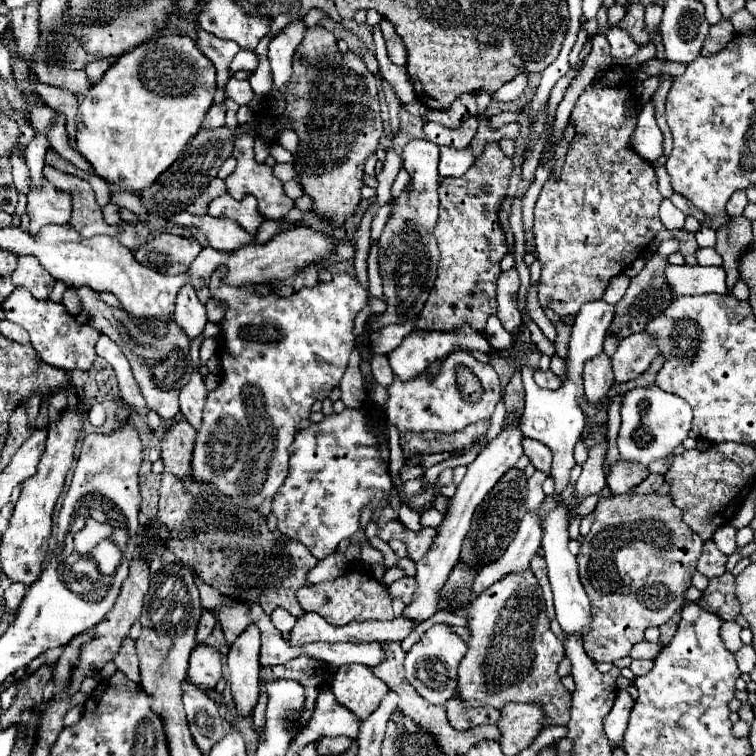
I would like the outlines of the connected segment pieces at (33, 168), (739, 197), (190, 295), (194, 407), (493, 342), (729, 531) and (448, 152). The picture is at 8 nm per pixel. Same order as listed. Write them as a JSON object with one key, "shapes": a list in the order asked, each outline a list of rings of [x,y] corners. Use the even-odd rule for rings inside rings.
{"shapes":[[[[40,131],[34,135],[34,139],[26,147],[26,163],[28,163],[28,169],[30,169],[30,177],[36,183],[42,183],[44,155],[46,155],[46,149],[48,147],[50,147],[48,137],[44,137],[44,133],[40,133]]],[[[736,191],[736,193],[730,197],[730,201],[726,203],[726,213],[728,213],[728,217],[738,217],[738,215],[742,215],[742,211],[744,211],[746,205],[748,205],[746,191]]],[[[182,287],[176,299],[176,311],[174,311],[174,321],[178,327],[186,333],[188,339],[196,339],[202,335],[204,325],[208,323],[206,319],[206,309],[198,301],[196,291],[192,287]]],[[[194,371],[188,385],[180,391],[180,411],[196,431],[202,425],[202,409],[206,403],[206,395],[208,389],[204,385],[204,379],[198,371]]],[[[496,315],[490,317],[488,323],[486,323],[486,337],[490,345],[497,350],[504,350],[512,345],[512,337],[506,333],[506,329],[502,327],[502,323],[500,323],[500,319]]],[[[726,523],[726,525],[722,525],[722,527],[718,527],[718,529],[714,531],[714,537],[712,537],[712,539],[714,539],[714,543],[720,547],[722,553],[732,555],[732,553],[736,551],[734,535],[736,535],[736,529],[734,529],[730,523]]],[[[440,147],[440,165],[438,165],[440,177],[460,177],[472,163],[474,157],[470,147],[464,151],[456,151],[452,147]]]]}

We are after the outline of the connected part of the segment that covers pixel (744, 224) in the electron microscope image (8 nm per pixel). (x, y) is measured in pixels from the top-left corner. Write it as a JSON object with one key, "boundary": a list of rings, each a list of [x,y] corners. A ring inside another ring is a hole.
{"boundary":[[[744,217],[730,219],[730,227],[722,227],[722,231],[718,231],[718,241],[714,249],[724,259],[722,267],[726,269],[728,295],[732,293],[732,287],[740,279],[738,259],[750,249],[750,241],[752,241],[752,227],[750,221],[746,221]]]}

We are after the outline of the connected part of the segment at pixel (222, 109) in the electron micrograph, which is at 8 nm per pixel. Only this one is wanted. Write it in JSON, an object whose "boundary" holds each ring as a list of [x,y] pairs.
{"boundary":[[[220,103],[220,105],[212,105],[204,117],[204,123],[202,127],[206,129],[216,129],[216,127],[222,127],[224,125],[224,119],[226,119],[226,105]]]}

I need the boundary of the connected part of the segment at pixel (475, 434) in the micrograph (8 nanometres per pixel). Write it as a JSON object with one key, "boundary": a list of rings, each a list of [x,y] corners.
{"boundary":[[[480,421],[466,427],[462,433],[452,435],[438,435],[438,433],[402,433],[400,447],[404,457],[410,459],[414,455],[430,455],[430,453],[444,453],[444,451],[460,451],[482,437],[490,427],[490,421]]]}

